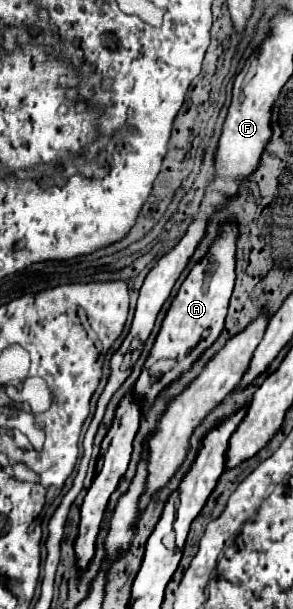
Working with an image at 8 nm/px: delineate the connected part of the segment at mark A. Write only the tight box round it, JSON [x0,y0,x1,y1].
[136,221,240,411]

